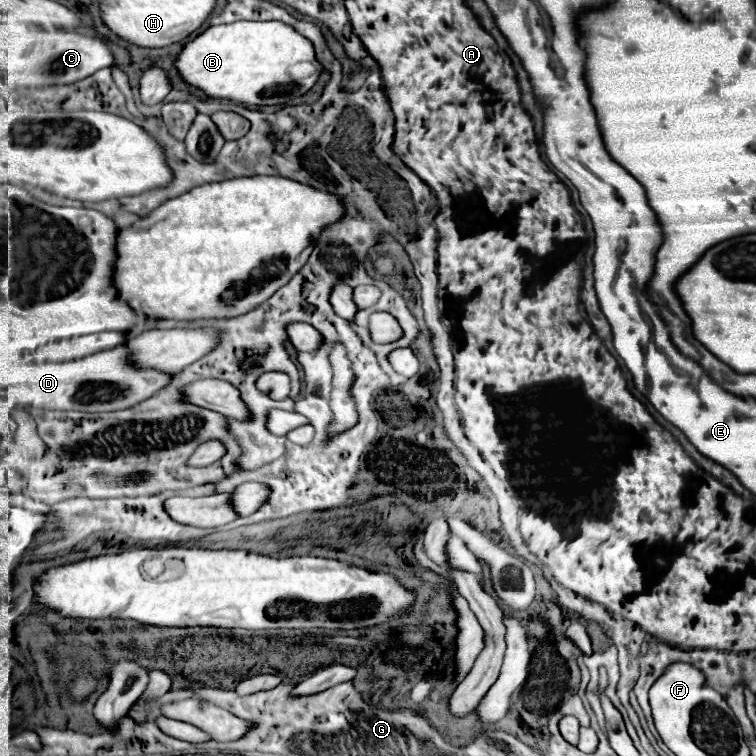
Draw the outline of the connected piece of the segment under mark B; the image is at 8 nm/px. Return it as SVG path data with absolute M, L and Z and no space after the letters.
M238 21L238 23L230 23L230 25L214 25L214 27L208 27L202 35L198 35L194 41L190 41L182 53L178 55L176 59L176 67L180 71L180 75L184 77L184 81L188 81L190 85L202 89L206 95L210 97L216 97L216 99L228 99L228 101L236 101L236 103L242 103L242 105L286 105L290 103L292 99L296 97L302 97L306 95L320 79L320 73L322 73L322 63L316 59L316 51L314 51L314 45L310 39L306 39L304 35L300 35L292 25L288 23L282 23L282 21Z

